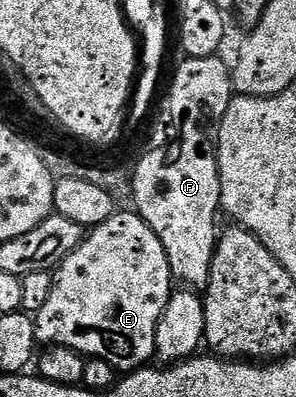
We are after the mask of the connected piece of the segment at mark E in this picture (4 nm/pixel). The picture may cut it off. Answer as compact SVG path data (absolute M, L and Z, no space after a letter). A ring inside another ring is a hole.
M117 212L110 216L110 220L91 227L80 247L56 267L50 300L46 300L45 306L34 316L37 343L65 346L84 355L85 359L106 360L106 364L118 372L147 367L151 363L148 361L156 358L154 336L173 289L170 260L166 260L166 248L162 248L162 240L158 240L150 224L146 224L139 214Z

